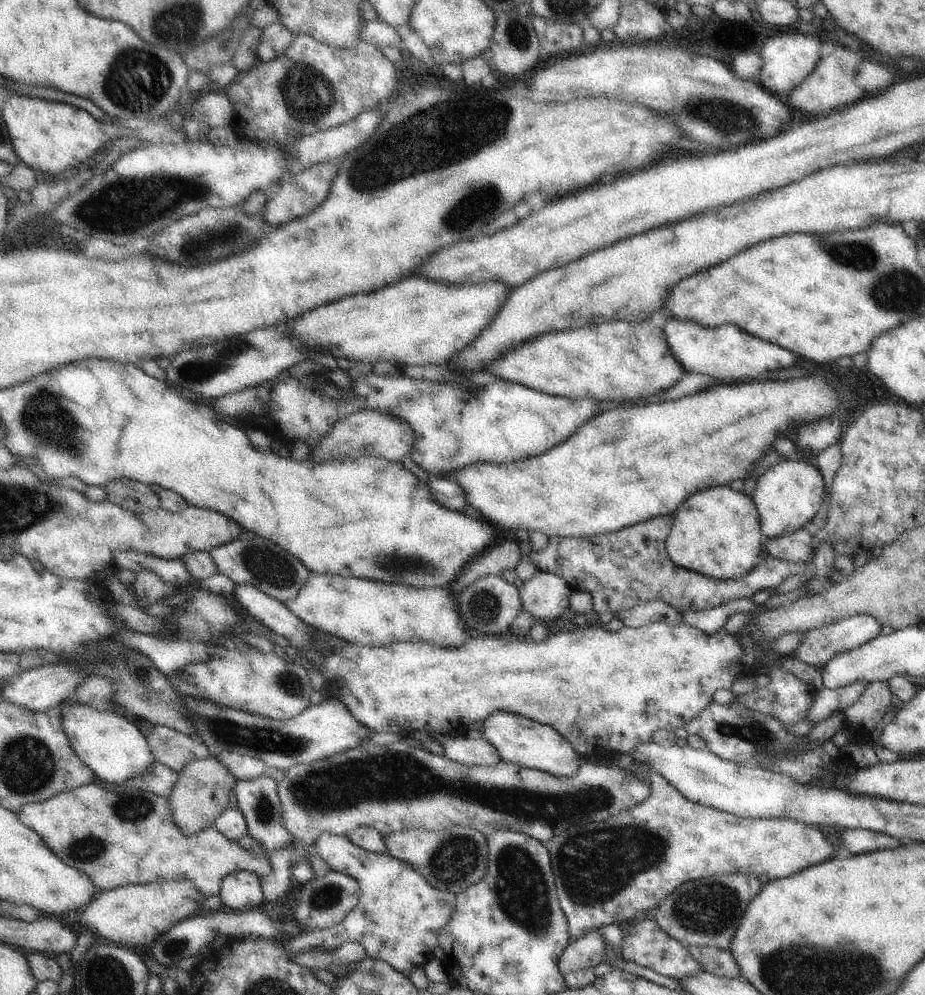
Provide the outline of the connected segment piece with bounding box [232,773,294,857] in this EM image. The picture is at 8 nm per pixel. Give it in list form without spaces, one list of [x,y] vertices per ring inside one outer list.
[[[270,773],[262,774],[262,776],[254,779],[236,781],[232,795],[234,804],[238,805],[242,814],[244,814],[248,833],[256,842],[262,844],[262,848],[264,848],[268,857],[272,856],[276,850],[292,846],[294,836],[282,824],[278,784]]]

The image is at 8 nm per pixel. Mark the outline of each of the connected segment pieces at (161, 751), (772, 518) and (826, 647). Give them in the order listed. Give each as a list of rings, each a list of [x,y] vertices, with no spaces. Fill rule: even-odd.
[[[156,725],[147,743],[155,760],[175,770],[177,774],[190,762],[211,756],[204,744],[167,726]]]
[[[782,460],[762,474],[754,488],[754,504],[759,512],[764,539],[794,534],[818,514],[826,496],[822,471],[814,462]]]
[[[856,615],[806,631],[794,657],[808,666],[822,668],[838,652],[848,652],[874,640],[882,625],[872,615]]]

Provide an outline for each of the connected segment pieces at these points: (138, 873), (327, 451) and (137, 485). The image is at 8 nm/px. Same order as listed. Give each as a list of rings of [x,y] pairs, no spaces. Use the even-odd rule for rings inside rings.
[[[94,782],[73,791],[61,792],[41,803],[27,804],[17,815],[22,824],[42,837],[46,846],[60,858],[60,862],[92,878],[95,887],[102,891],[127,885],[188,880],[207,899],[212,894],[219,894],[222,880],[227,874],[250,870],[265,877],[272,872],[269,859],[262,854],[256,854],[252,849],[245,849],[235,840],[226,838],[214,825],[196,834],[184,834],[172,818],[168,800],[168,796],[156,795],[148,790],[109,787],[101,782]]]
[[[366,409],[348,415],[333,425],[332,432],[310,449],[306,462],[352,462],[358,457],[376,457],[399,461],[406,458],[416,442],[413,428],[404,419],[390,416],[382,411]]]
[[[117,478],[105,488],[107,499],[135,515],[160,507],[160,498],[150,485],[129,479]]]

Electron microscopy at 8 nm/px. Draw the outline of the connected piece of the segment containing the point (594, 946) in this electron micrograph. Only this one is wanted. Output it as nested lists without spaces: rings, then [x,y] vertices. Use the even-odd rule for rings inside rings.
[[[599,929],[588,930],[582,938],[566,947],[566,950],[558,960],[558,968],[563,976],[568,972],[576,972],[582,969],[593,969],[600,962],[604,962],[606,956],[606,940]]]

